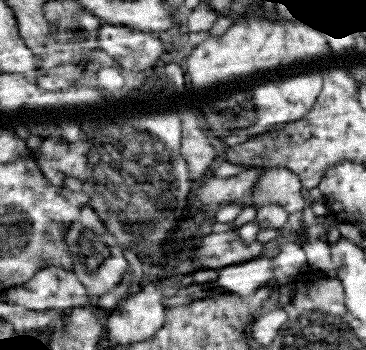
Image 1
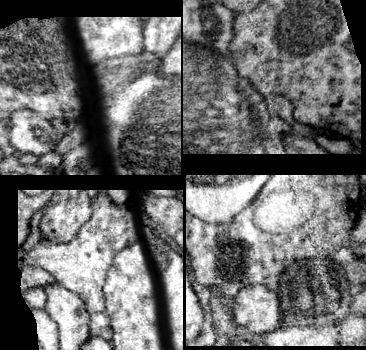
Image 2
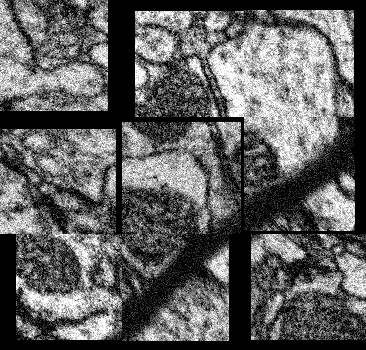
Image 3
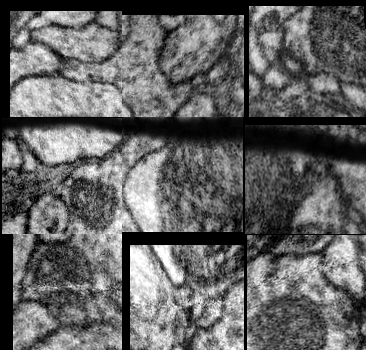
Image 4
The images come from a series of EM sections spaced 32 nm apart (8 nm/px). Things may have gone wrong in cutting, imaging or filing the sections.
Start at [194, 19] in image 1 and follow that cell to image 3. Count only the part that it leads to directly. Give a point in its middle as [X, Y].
[218, 19]

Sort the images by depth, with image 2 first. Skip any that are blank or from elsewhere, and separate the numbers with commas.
2, 4, 1, 3

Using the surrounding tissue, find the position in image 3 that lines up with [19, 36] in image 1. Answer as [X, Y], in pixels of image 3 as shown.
[14, 22]

